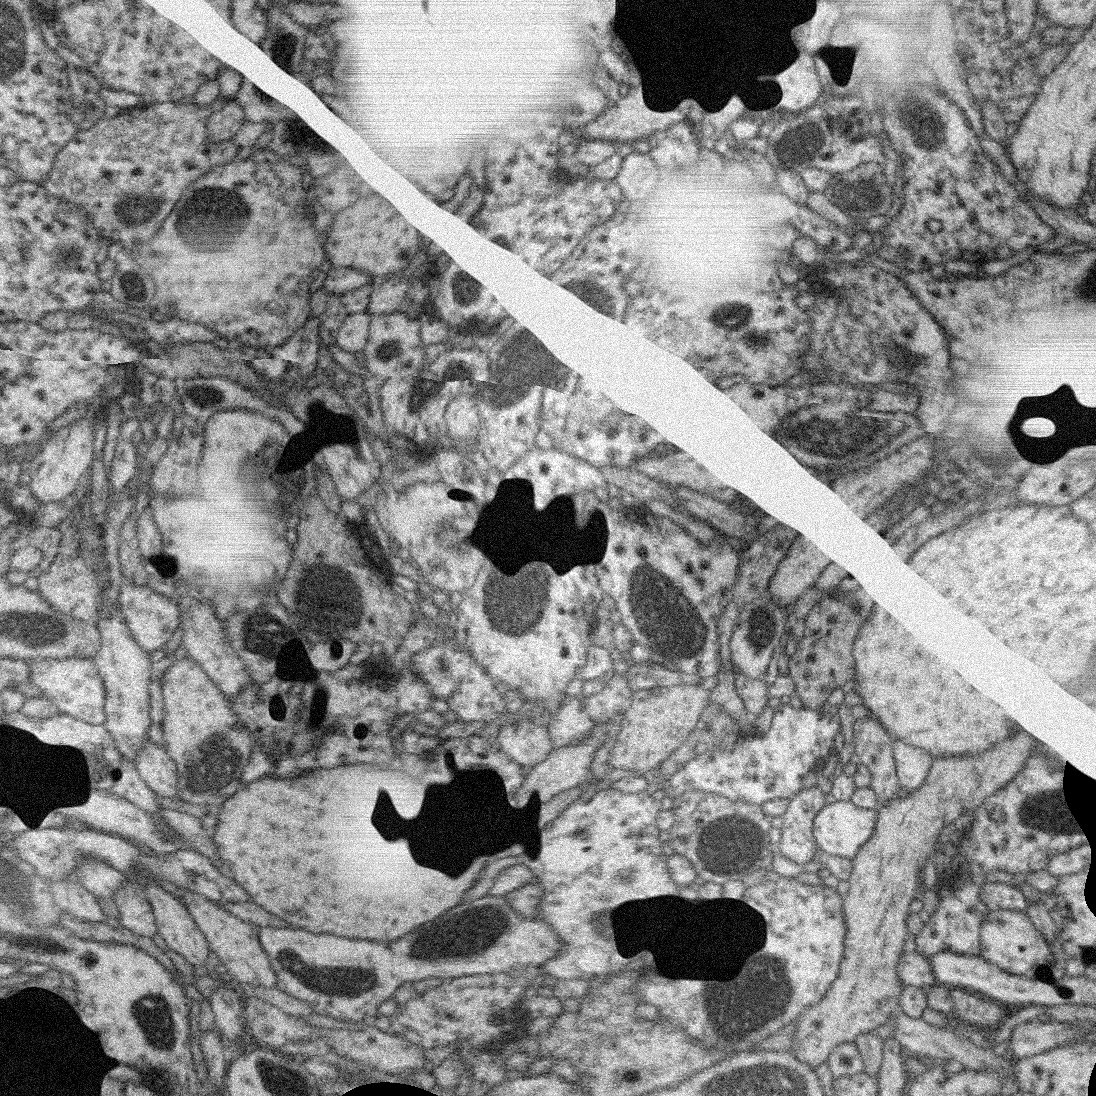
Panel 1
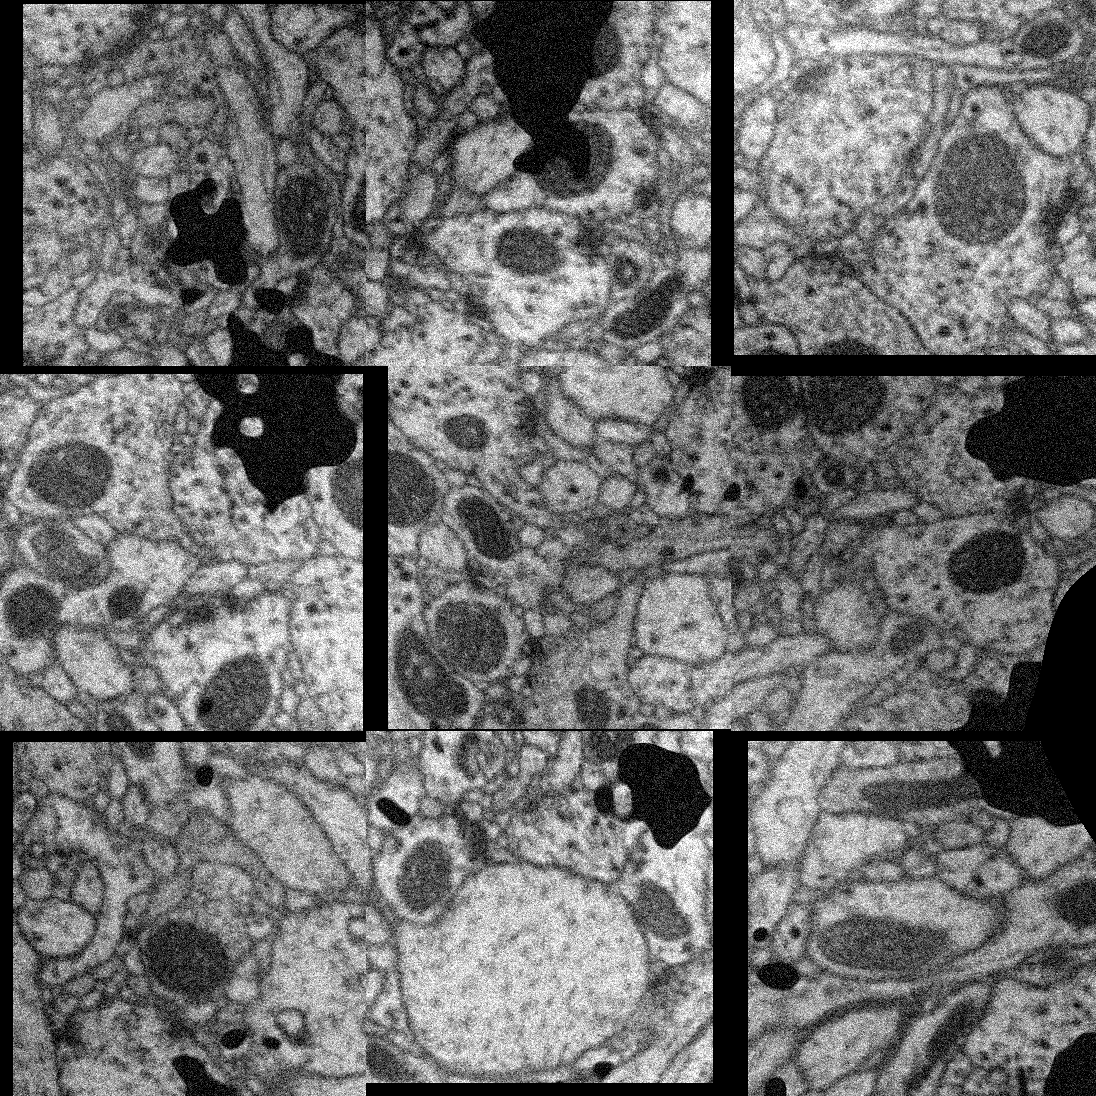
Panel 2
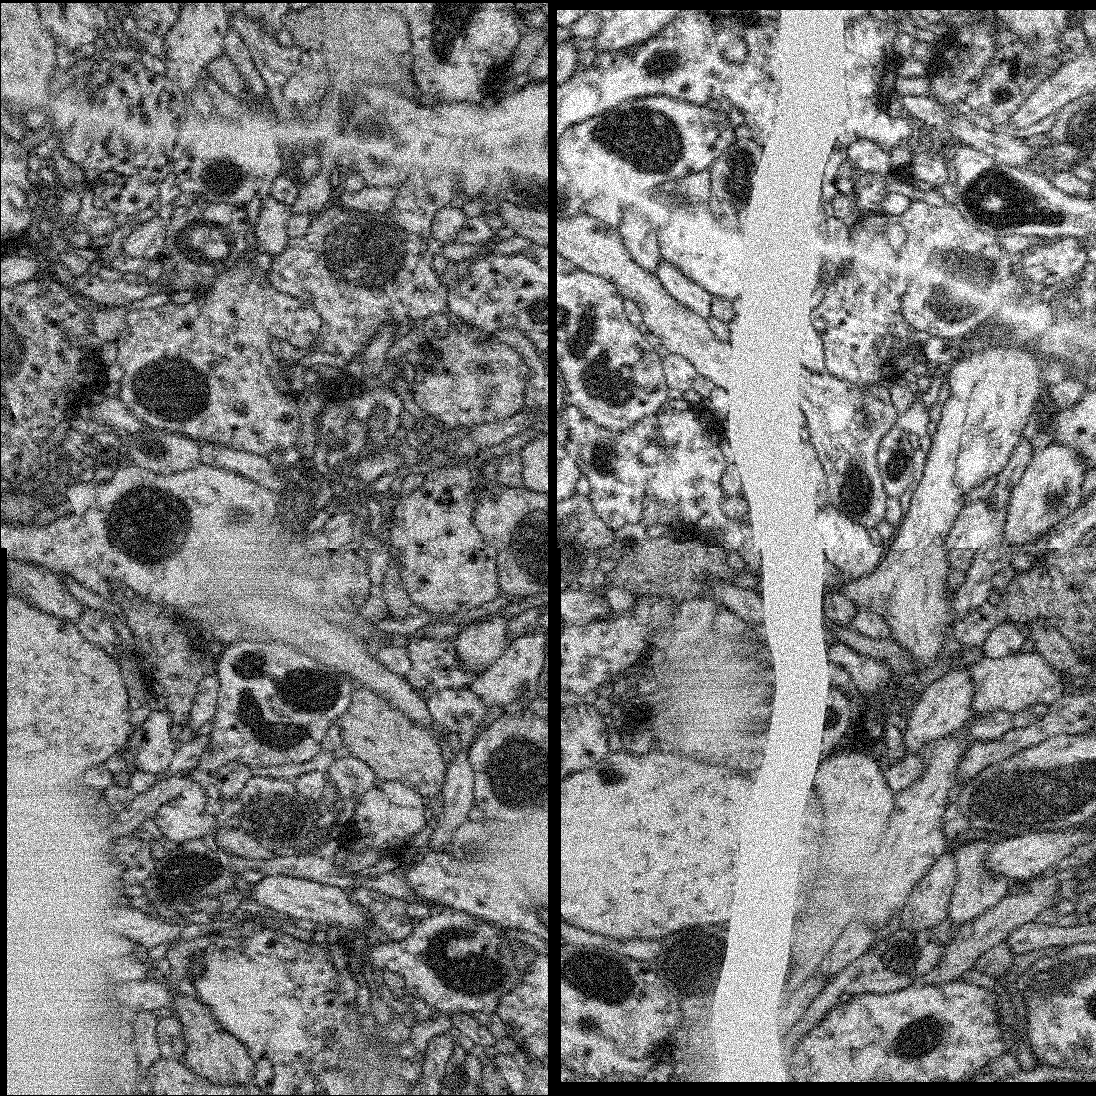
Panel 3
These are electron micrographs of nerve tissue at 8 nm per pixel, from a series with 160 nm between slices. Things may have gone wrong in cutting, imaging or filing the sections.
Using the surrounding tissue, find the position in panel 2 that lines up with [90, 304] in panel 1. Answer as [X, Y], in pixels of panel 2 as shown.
[886, 498]

